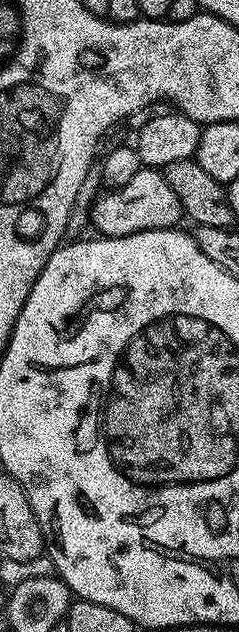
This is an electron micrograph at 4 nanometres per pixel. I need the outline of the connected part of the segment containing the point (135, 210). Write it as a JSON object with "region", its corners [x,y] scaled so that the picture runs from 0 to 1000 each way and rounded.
{"region":[[[586,264],[577,275],[506,297],[452,297],[423,302],[377,328],[377,354],[402,359],[423,375],[540,373],[611,364],[732,361],[770,342],[745,320],[745,307],[695,288],[682,271],[644,266]]]}

